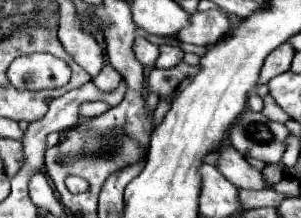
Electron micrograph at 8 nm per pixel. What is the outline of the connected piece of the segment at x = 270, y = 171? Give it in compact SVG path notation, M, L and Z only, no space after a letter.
M266 165L262 169L262 173L264 173L264 181L268 181L270 187L276 185L278 181L282 181L282 177L284 177L284 173L282 173L282 169L278 165Z

